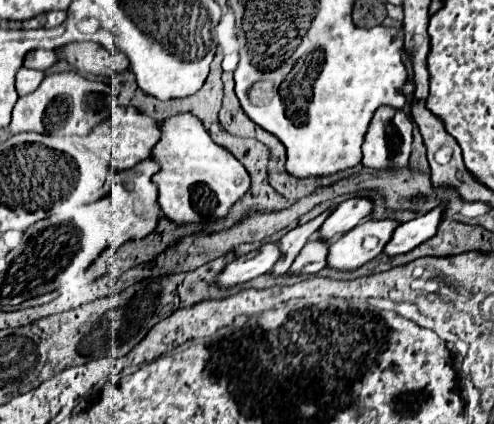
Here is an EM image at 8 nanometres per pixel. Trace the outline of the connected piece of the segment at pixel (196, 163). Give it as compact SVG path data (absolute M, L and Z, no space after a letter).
M178 114L162 124L162 138L158 146L154 146L152 160L156 160L162 166L162 170L152 178L158 186L158 204L164 216L174 224L214 224L226 218L230 208L250 188L250 176L246 174L246 168L226 148L212 142L202 122L198 122L198 118L194 118L192 114Z

